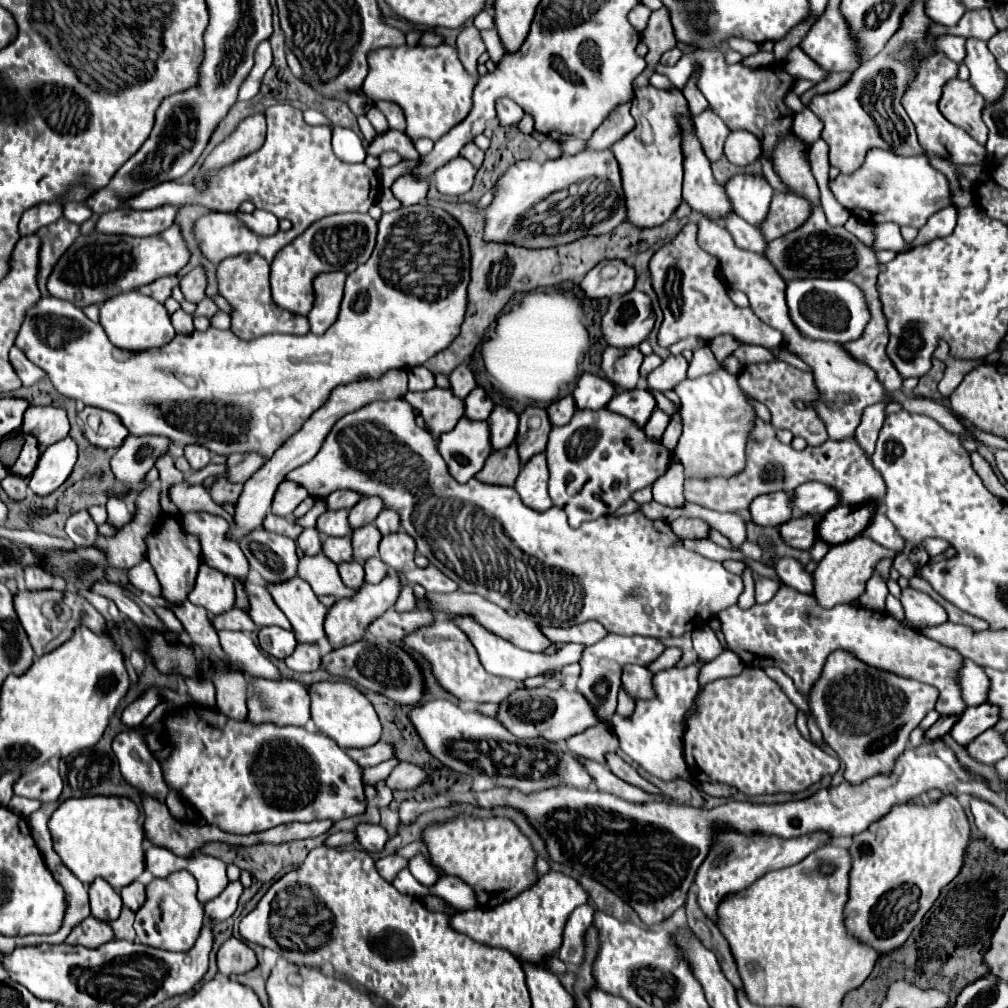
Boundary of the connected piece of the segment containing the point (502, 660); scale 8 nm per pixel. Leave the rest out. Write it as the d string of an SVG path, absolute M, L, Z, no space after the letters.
M464 614L464 616L452 616L450 618L462 632L466 632L466 636L470 638L470 642L474 644L482 666L486 668L486 672L494 674L494 676L502 676L502 678L512 678L512 680L526 680L530 676L540 676L552 670L560 670L566 664L578 662L578 656L582 656L582 646L578 644L568 644L562 648L562 652L558 650L556 654L536 654L530 650L522 650L518 646L514 646L510 640L504 640L500 636L494 636L490 630L486 630L480 622L476 622L476 618L472 614Z

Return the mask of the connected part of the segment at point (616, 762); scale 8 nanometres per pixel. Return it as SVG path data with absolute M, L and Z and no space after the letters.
M608 752L606 754L606 766L618 776L618 778L622 778L622 780L626 780L626 782L630 782L630 784L634 784L634 786L638 786L638 788L642 788L642 790L646 790L646 792L652 792L652 794L660 794L660 790L654 786L654 784L650 784L648 780L644 780L628 762L624 762L616 752Z

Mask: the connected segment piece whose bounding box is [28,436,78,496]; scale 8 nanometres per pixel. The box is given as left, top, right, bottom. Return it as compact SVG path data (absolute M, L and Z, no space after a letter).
M70 436L48 446L40 454L40 460L38 460L38 464L30 476L28 488L36 496L52 494L70 476L70 472L76 464L76 458L78 458L76 442Z

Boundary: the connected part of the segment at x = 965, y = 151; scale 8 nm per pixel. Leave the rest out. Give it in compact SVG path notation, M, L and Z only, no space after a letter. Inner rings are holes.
M934 54L930 58L926 58L924 62L918 64L918 74L912 80L910 88L906 90L906 96L902 100L908 116L912 118L916 132L918 132L918 140L920 144L934 154L940 154L946 160L958 162L958 164L988 164L990 156L984 150L984 146L976 144L962 128L954 126L952 122L948 122L942 112L938 110L938 102L942 98L942 88L948 80L958 76L958 64L954 64L952 60L948 60L942 54Z

